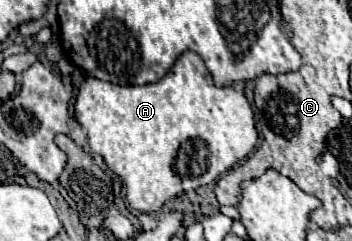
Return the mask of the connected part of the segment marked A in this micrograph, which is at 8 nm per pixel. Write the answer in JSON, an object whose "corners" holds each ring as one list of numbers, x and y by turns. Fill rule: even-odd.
{"corners":[[185,52,177,58,173,68,155,84,145,86,117,86,111,82,101,82,97,78,89,78,81,84,79,96,73,106,73,114,79,124,85,128,89,138,91,154,101,158,109,170,121,178,125,196,131,208,139,212,159,212,163,204,177,194,185,192,183,178,175,170,175,158,179,146,187,140,199,138,209,146,209,158,205,162,205,184,215,180,223,170,229,170,233,164,243,160,257,142,257,130,253,120,253,110,245,98,245,94,237,92,235,88,215,88,209,70,205,68,203,60,193,54]]}

